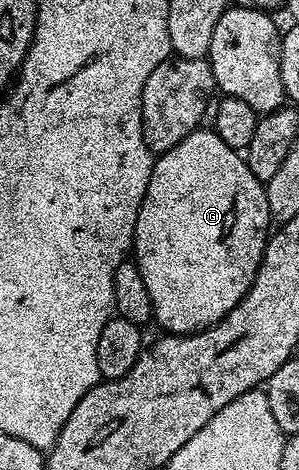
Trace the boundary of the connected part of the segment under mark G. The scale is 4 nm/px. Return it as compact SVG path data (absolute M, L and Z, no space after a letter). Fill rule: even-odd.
M213 129L194 131L180 145L157 156L136 217L132 248L140 277L144 277L152 297L153 322L171 335L195 335L216 325L248 293L271 234L265 186L252 173L245 158L224 145Z

